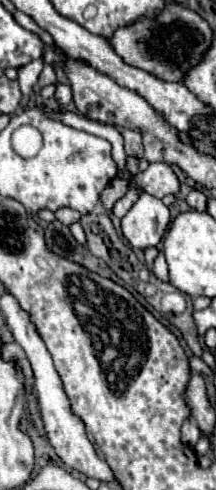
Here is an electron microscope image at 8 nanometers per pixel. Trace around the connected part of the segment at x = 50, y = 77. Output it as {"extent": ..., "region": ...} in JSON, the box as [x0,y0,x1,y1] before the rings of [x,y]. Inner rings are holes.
{"extent":[36,65,56,89],"region":[[[44,65],[44,71],[40,73],[40,79],[36,83],[36,89],[42,89],[46,85],[52,85],[56,83],[56,73],[54,73],[54,67],[52,65]]]}

